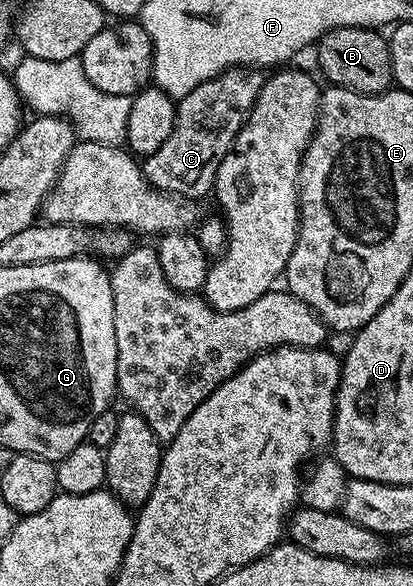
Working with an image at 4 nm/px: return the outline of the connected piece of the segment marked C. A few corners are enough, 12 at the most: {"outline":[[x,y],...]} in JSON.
{"outline":[[231,67],[176,104],[149,184],[201,201],[265,80]]}

